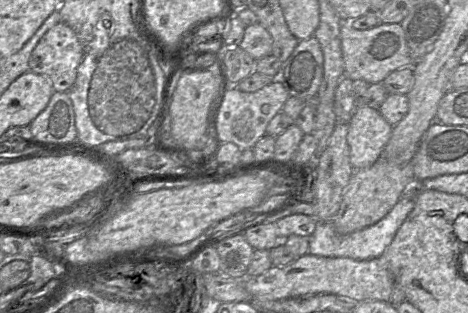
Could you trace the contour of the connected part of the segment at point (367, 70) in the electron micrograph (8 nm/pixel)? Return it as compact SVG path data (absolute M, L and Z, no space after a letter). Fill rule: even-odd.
M342 22L341 50L344 75L351 80L362 79L369 84L379 83L392 71L413 65L401 24L380 23L366 30L357 30L349 23Z

